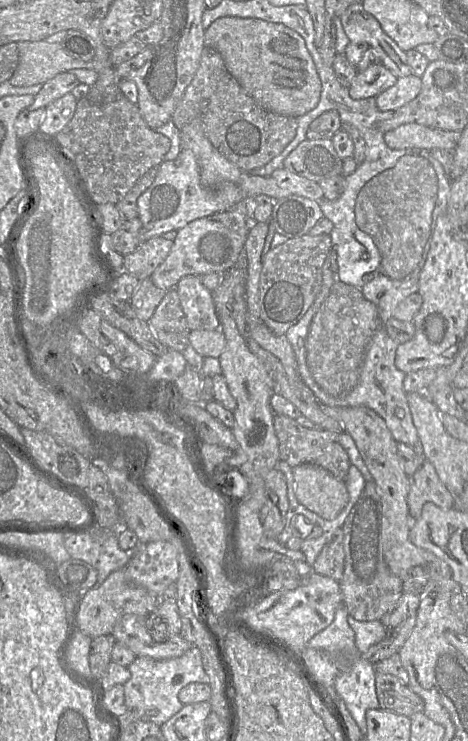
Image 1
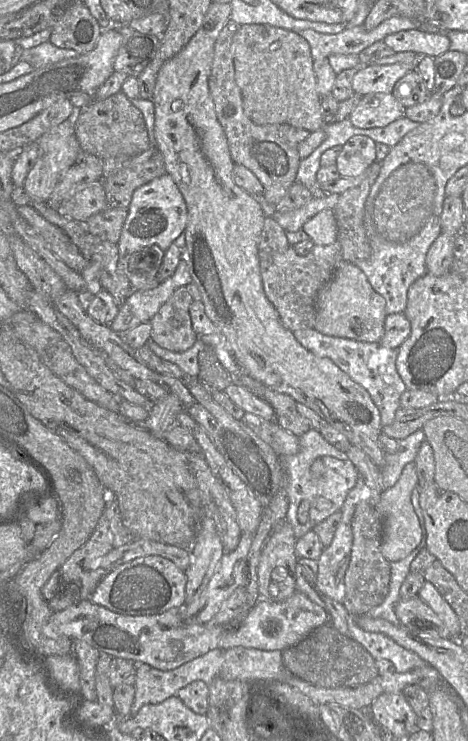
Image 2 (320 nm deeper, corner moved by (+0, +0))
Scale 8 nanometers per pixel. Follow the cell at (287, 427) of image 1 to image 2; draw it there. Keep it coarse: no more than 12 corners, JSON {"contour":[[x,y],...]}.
{"contour":[[233,373],[232,384],[267,401],[275,421],[299,437],[310,422],[289,395],[276,392],[247,373]]}

